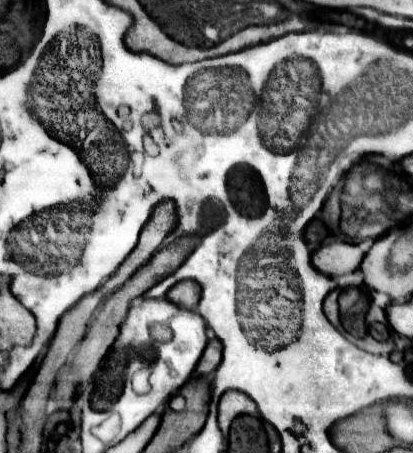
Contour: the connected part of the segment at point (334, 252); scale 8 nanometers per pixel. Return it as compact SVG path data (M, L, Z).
M333 241L329 245L319 247L311 255L311 263L319 273L329 277L339 277L345 273L353 273L363 261L363 255L365 253L353 243Z

